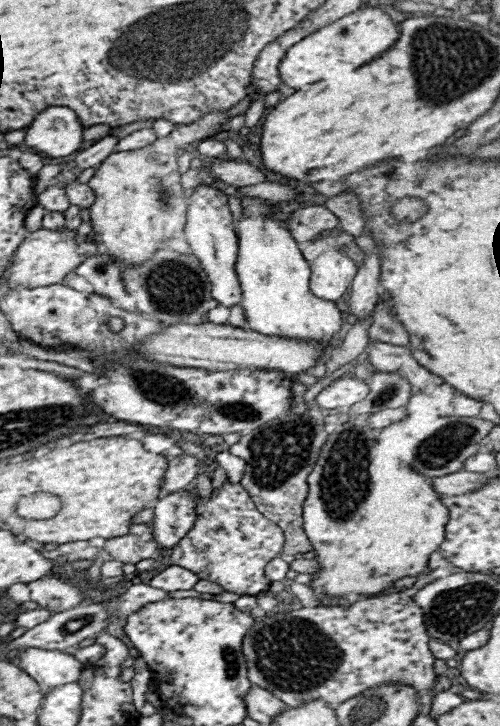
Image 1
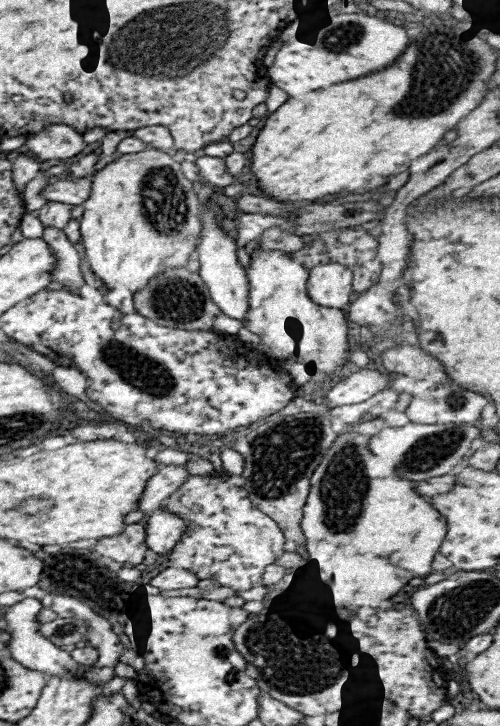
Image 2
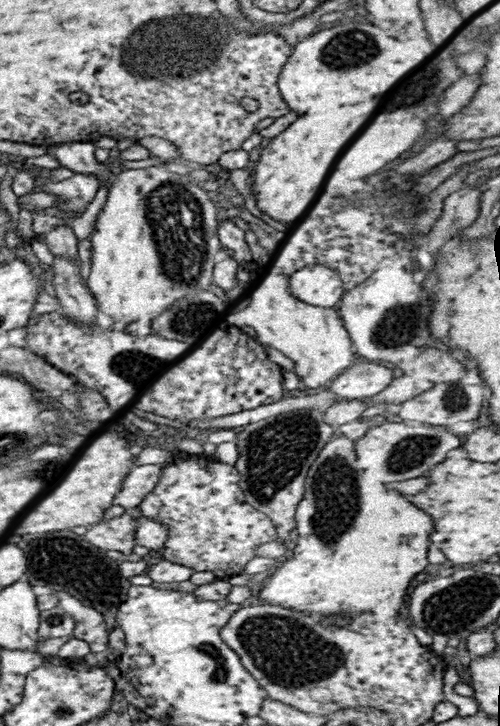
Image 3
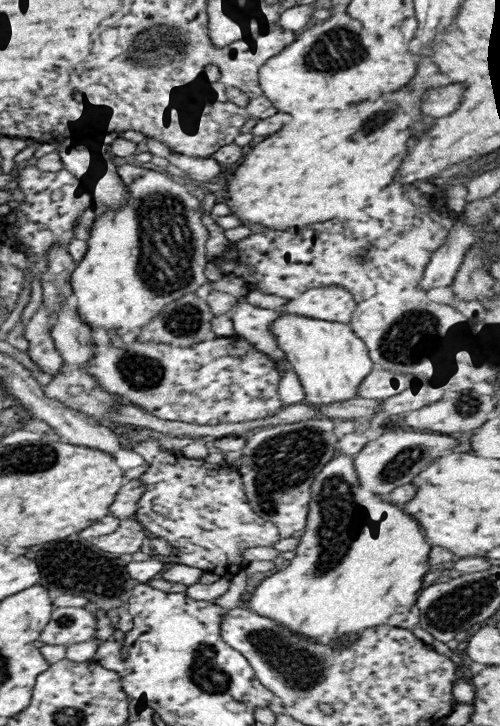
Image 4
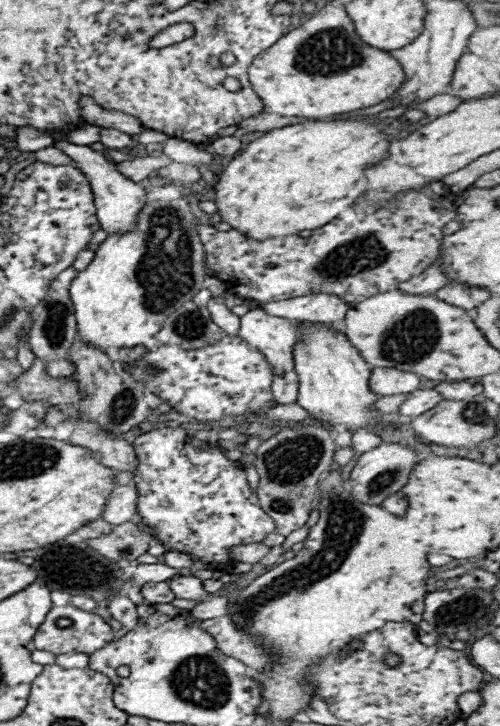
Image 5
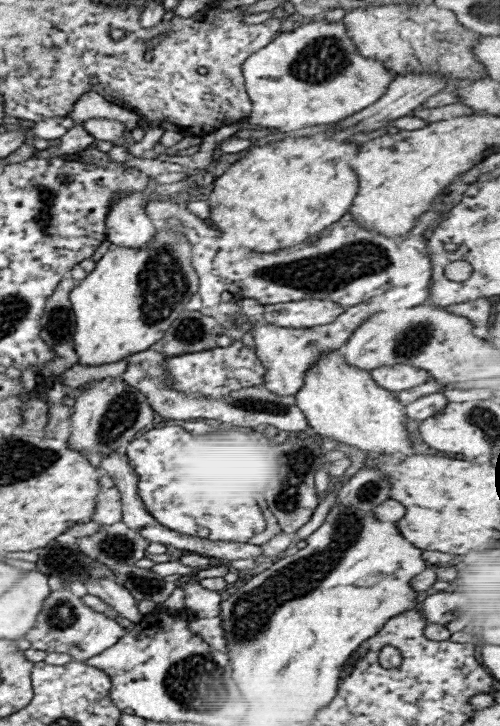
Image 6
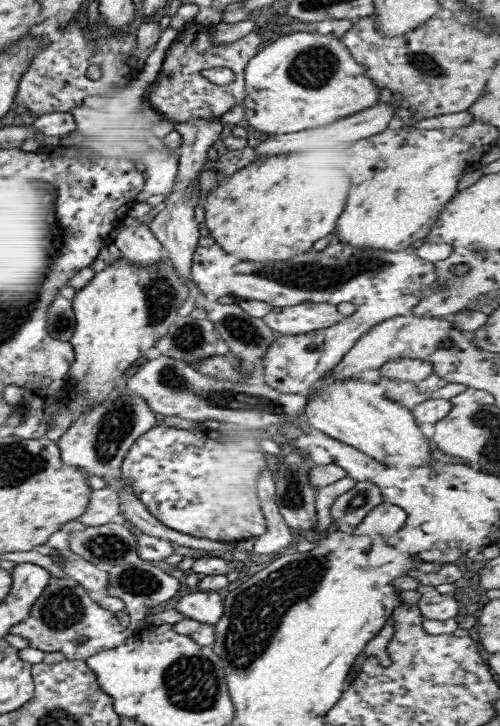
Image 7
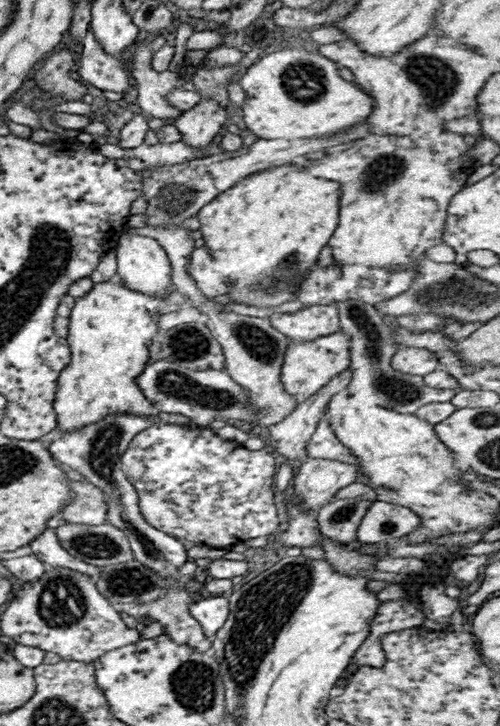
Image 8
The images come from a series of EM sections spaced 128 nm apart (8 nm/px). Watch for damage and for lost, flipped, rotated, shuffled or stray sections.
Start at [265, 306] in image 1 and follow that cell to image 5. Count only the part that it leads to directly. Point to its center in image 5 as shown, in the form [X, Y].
[333, 379]

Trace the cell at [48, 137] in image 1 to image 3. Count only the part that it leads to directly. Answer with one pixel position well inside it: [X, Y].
[79, 157]

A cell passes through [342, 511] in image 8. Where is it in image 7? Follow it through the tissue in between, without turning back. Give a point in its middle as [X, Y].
[346, 511]

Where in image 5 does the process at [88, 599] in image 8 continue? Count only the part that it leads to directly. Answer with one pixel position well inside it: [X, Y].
[66, 629]

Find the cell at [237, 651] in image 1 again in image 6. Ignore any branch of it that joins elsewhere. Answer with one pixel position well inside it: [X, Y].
[160, 671]

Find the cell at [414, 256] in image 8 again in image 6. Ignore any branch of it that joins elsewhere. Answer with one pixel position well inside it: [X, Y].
[399, 174]

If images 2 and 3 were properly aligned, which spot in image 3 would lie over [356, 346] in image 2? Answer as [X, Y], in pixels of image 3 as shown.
[349, 340]

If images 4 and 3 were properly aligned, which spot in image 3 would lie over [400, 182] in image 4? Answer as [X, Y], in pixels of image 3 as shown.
[390, 171]

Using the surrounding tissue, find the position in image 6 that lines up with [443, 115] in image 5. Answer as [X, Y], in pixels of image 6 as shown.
[443, 115]

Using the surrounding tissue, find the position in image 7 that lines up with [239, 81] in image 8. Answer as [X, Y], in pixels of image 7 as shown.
[243, 79]

